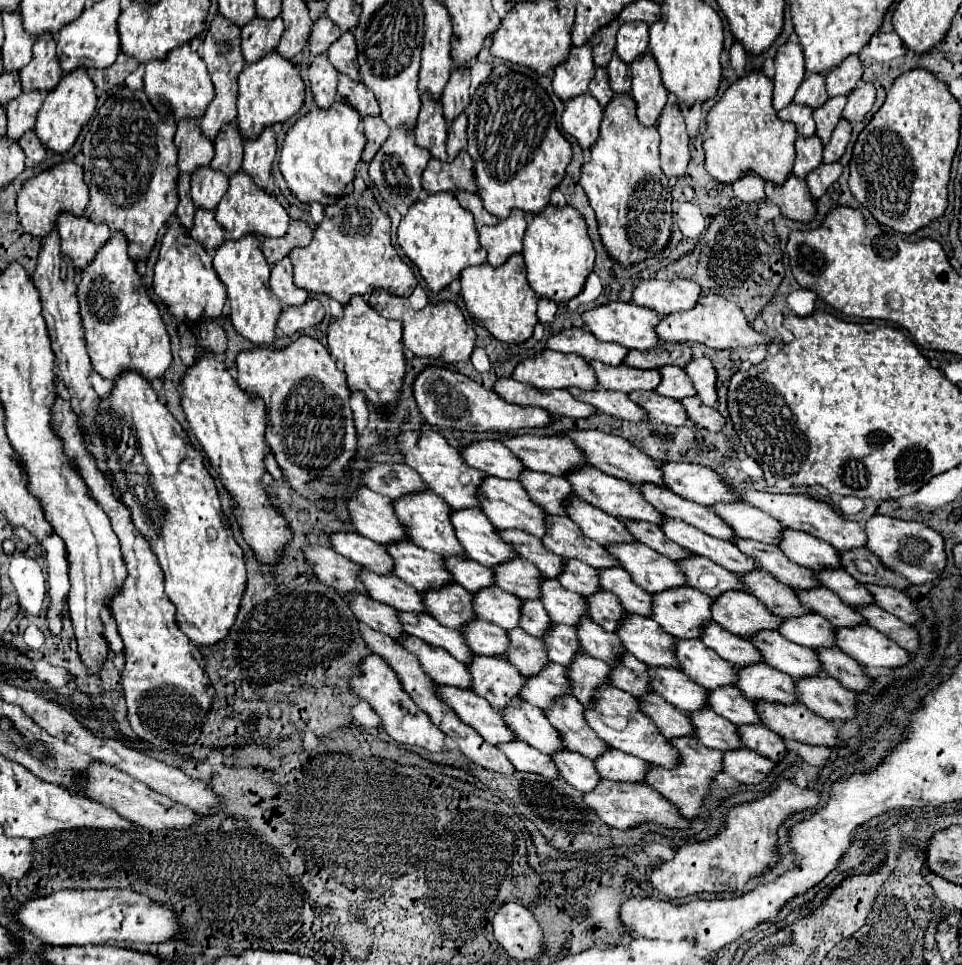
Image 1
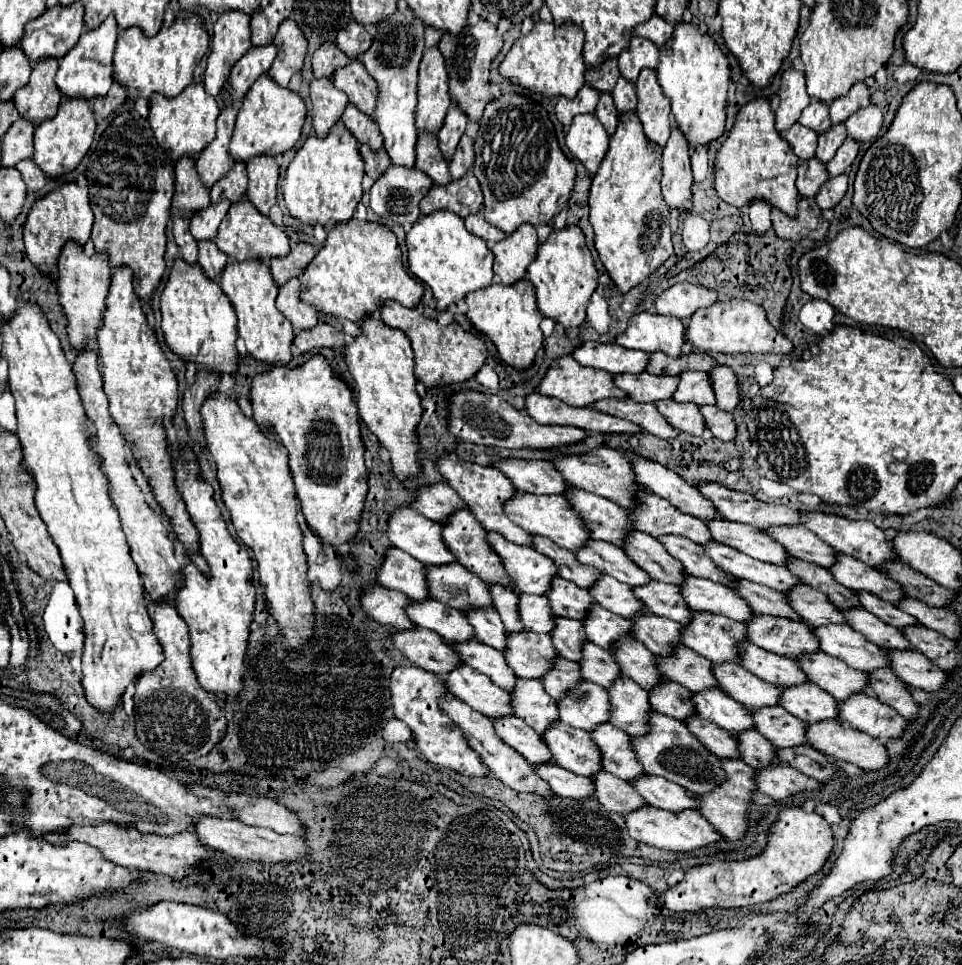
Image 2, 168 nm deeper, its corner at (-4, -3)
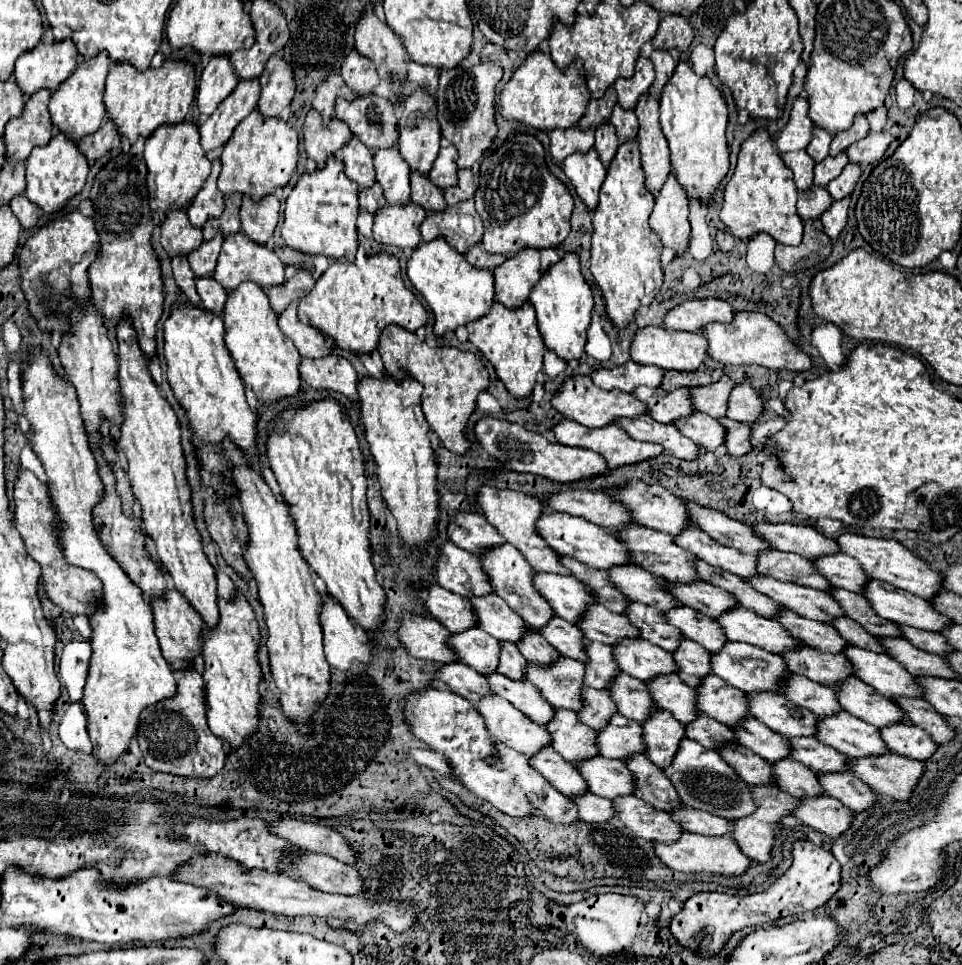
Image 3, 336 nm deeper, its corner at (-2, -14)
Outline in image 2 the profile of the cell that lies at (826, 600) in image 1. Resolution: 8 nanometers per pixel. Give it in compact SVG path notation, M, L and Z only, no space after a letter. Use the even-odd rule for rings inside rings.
M866 609L844 611L844 617L848 619L852 629L860 631L868 641L880 645L882 649L898 649L898 651L912 649L912 645L908 645L908 639L900 633L900 629L880 621L876 615L868 613Z

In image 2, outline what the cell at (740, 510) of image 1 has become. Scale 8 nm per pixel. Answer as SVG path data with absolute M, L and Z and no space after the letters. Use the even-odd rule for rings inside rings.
M802 525L772 527L766 533L782 543L792 557L800 557L802 561L828 567L836 559L836 551Z

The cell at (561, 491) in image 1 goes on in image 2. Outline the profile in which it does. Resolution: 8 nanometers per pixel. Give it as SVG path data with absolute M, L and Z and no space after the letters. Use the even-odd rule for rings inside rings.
M570 489L566 497L584 517L592 539L624 547L624 537L634 531L626 509L620 509L620 505L584 489Z

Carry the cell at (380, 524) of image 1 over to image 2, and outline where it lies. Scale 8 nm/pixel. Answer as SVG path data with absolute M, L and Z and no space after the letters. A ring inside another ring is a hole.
M398 509L390 515L388 519L388 539L394 547L410 553L414 559L418 559L420 563L432 567L440 567L440 565L450 565L456 563L456 557L450 553L450 549L446 547L444 539L442 539L442 527L430 519L426 519L422 513L414 511L414 509Z

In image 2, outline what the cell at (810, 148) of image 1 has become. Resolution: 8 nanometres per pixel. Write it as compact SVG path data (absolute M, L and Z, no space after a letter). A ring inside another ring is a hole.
M816 157L802 161L798 165L796 187L802 197L816 197L816 193L820 191L820 187L824 185L826 179L828 179L828 171Z

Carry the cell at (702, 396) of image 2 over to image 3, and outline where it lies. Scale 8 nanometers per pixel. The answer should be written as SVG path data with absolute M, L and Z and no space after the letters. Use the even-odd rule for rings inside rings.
M720 380L710 386L694 386L690 388L690 400L692 406L698 412L704 412L712 418L722 418L726 414L726 402L730 396L730 390L734 388L734 380Z

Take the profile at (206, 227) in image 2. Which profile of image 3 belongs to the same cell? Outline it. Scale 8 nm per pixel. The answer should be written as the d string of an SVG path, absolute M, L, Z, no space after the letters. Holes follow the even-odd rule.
M214 236L212 240L204 240L198 248L188 254L188 262L196 276L210 276L216 268L216 258L222 248L222 236Z

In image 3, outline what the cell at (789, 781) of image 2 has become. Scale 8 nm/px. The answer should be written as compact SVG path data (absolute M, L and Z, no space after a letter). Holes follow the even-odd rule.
M826 794L814 798L802 798L794 808L792 816L832 838L844 834L852 820L850 808L846 808L840 800L830 798Z

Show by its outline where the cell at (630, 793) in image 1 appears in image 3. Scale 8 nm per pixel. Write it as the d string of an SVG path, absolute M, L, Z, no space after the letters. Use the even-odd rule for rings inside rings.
M682 832L672 846L666 846L662 842L652 842L656 856L672 870L680 872L710 872L710 874L724 874L724 876L736 876L742 874L748 866L750 860L736 848L734 840L730 836L702 836L702 834L692 834L692 832Z

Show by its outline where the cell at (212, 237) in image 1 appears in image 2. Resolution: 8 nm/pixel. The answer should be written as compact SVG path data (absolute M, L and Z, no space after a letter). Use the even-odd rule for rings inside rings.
M200 241L198 249L200 249L198 265L202 267L204 275L212 281L220 281L220 273L228 263L228 255L220 253L216 243L212 243L212 241Z

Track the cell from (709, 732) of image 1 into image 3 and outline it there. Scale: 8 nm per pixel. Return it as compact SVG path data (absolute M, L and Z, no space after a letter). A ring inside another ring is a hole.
M792 758L772 762L772 780L774 786L790 796L822 794L822 788L818 788L818 780L814 780L814 772Z

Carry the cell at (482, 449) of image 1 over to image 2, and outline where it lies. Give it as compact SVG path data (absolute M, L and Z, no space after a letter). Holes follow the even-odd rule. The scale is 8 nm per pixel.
M502 459L494 465L500 469L518 491L534 495L564 495L572 485L560 475L560 471L550 461L522 461L522 459Z

